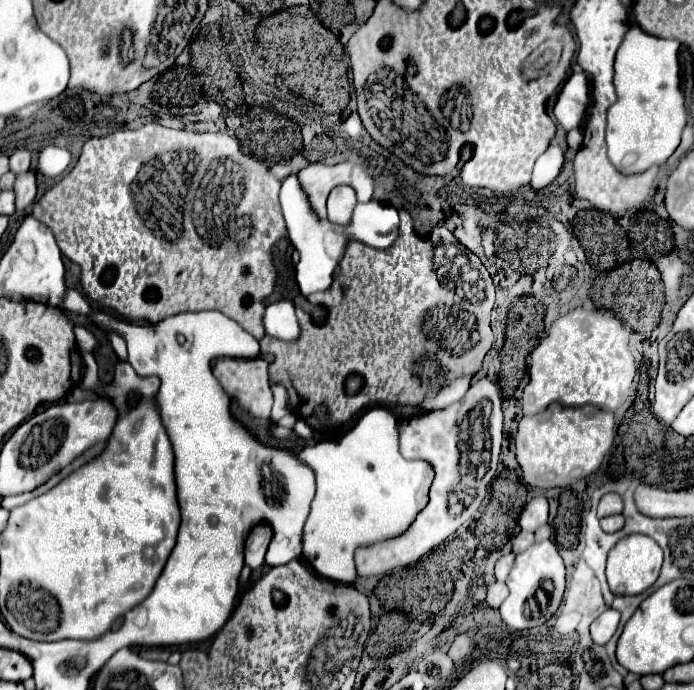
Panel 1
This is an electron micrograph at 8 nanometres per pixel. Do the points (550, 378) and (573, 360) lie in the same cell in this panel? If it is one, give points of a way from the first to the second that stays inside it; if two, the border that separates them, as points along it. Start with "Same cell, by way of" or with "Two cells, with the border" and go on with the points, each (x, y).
Same cell, by way of (563, 368)

